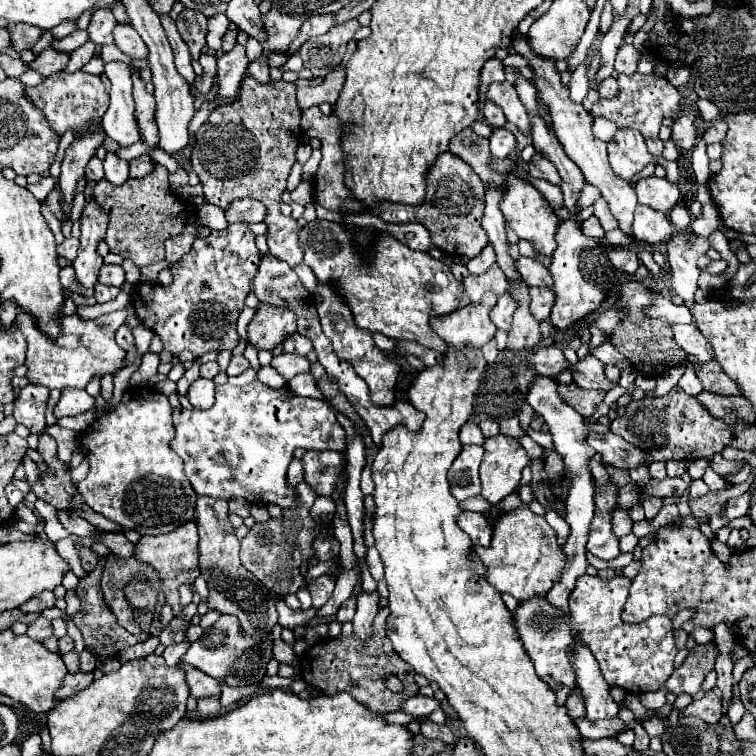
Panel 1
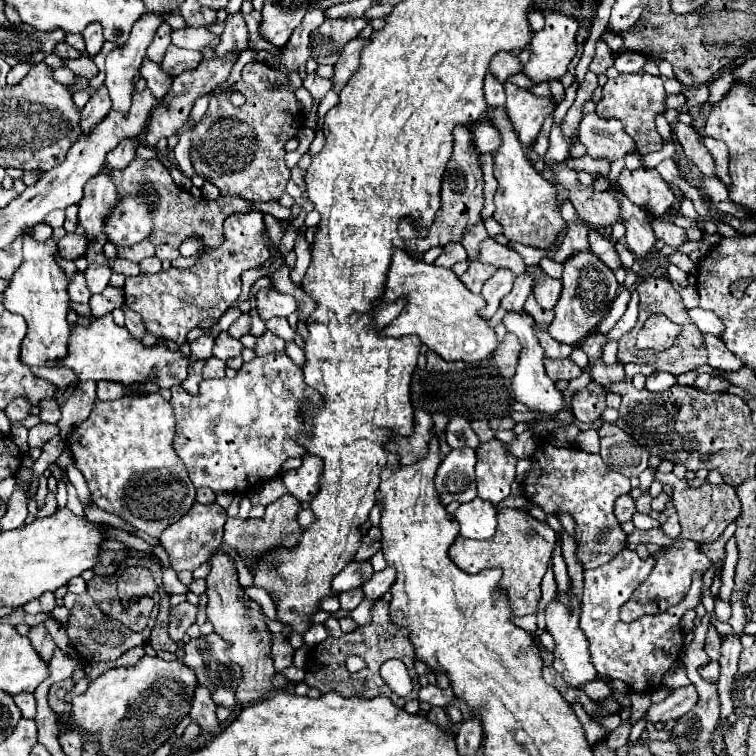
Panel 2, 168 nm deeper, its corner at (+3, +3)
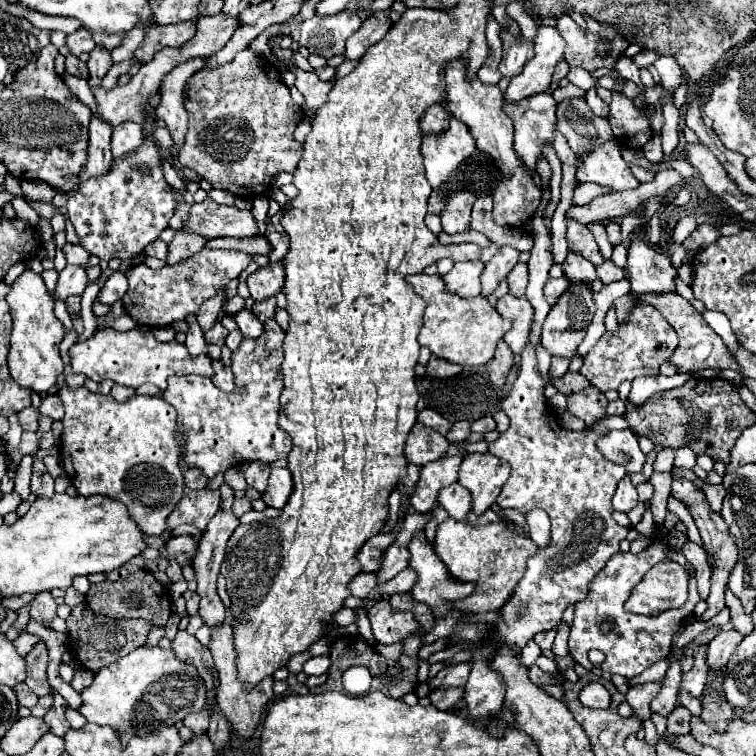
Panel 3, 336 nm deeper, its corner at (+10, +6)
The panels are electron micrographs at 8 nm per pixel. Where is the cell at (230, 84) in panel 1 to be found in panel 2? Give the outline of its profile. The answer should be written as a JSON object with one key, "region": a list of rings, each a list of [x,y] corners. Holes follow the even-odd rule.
{"region":[[[237,11],[235,15],[227,15],[225,31],[221,33],[221,43],[215,47],[217,57],[223,57],[231,47],[237,47],[241,51],[247,45],[249,45],[249,29],[243,19],[243,13]]]}

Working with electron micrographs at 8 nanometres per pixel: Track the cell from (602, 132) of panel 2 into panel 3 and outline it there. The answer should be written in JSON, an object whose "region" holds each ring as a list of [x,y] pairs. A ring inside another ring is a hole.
{"region":[[[584,98],[562,100],[556,116],[560,132],[566,136],[570,148],[580,156],[588,156],[588,152],[614,138],[608,120],[594,116]]]}

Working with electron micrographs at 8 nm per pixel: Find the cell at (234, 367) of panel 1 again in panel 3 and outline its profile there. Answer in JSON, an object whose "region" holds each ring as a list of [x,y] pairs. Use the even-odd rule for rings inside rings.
{"region":[[[218,322],[214,328],[210,328],[206,334],[206,342],[208,344],[216,344],[216,346],[224,346],[224,340],[226,340],[226,336],[228,336],[228,330]]]}

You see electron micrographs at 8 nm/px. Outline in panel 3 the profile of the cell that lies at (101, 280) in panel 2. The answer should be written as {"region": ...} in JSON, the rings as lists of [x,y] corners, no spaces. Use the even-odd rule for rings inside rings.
{"region":[[[68,264],[60,276],[58,276],[58,284],[56,284],[56,292],[54,296],[66,300],[68,296],[72,294],[82,294],[84,288],[88,284],[88,276],[86,276],[86,268],[84,266],[74,266],[74,264]]]}

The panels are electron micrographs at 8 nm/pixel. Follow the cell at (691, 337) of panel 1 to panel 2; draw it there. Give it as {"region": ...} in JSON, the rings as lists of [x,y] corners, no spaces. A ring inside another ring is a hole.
{"region":[[[705,335],[705,347],[707,347],[711,367],[723,369],[723,371],[739,371],[741,367],[745,367],[743,359],[739,359],[731,351],[727,351],[727,345],[719,337]]]}

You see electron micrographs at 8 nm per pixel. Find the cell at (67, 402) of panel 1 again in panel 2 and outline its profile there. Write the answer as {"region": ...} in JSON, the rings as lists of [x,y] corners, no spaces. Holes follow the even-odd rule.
{"region":[[[43,399],[39,401],[39,419],[41,423],[57,423],[61,419],[61,411],[59,411],[59,405],[55,399]]]}

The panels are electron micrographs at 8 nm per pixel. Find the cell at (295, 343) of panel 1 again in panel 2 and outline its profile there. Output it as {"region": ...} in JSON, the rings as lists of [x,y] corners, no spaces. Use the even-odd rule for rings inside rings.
{"region":[[[269,319],[267,321],[267,329],[271,333],[275,333],[277,337],[285,339],[285,341],[293,341],[295,339],[295,331],[291,329],[291,325],[289,325],[287,319]]]}

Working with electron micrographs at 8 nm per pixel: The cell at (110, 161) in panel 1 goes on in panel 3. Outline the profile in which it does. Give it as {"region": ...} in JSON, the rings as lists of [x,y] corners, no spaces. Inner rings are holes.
{"region":[[[120,124],[112,132],[112,154],[114,158],[122,158],[130,152],[136,152],[144,142],[144,132],[140,124]]]}

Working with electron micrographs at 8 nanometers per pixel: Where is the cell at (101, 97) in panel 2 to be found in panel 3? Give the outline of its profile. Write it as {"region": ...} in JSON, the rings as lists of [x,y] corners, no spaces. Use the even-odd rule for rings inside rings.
{"region":[[[96,46],[92,52],[90,52],[90,60],[88,60],[88,70],[90,70],[90,78],[88,78],[88,84],[94,88],[94,86],[100,86],[102,84],[102,78],[106,76],[106,72],[110,70],[112,66],[112,58],[110,58],[110,52]]]}

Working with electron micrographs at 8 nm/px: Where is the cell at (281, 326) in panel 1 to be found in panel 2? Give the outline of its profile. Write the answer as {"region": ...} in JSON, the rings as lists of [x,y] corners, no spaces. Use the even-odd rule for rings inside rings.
{"region":[[[273,287],[259,289],[257,293],[257,311],[263,321],[271,317],[289,317],[291,313],[295,313],[295,309],[297,301],[287,293],[275,291]]]}

